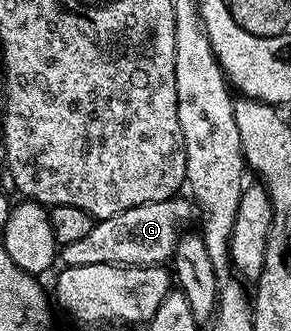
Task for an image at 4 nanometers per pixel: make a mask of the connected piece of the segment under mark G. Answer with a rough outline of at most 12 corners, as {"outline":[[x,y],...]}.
{"outline":[[188,197],[127,208],[61,246],[65,266],[160,266]]}

